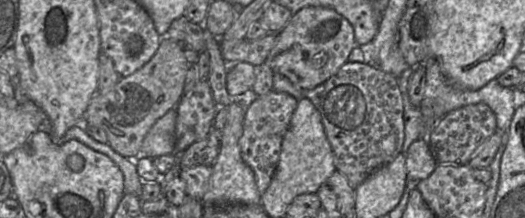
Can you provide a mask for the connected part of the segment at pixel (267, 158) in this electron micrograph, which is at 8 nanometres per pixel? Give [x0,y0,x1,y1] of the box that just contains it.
[239,90,298,194]

